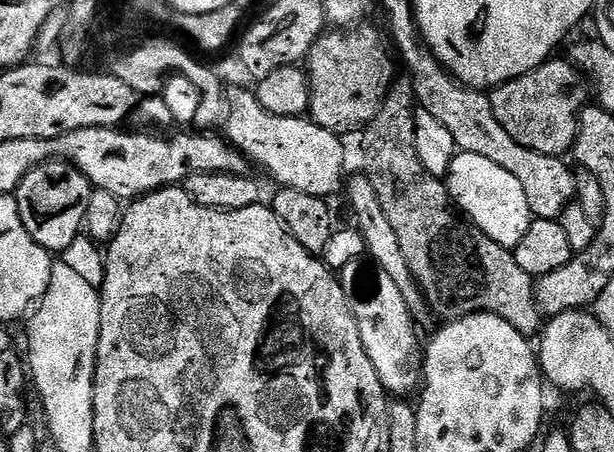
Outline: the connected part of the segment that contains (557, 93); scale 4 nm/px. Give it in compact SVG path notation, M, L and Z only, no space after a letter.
M548 60L533 72L525 72L525 76L517 76L505 84L494 87L489 97L493 116L497 116L497 124L501 124L501 128L505 128L505 132L509 132L509 136L513 136L517 144L521 144L521 148L529 148L533 152L558 158L566 155L566 150L568 153L574 147L575 138L579 135L579 115L583 113L583 107L589 102L587 98L589 86L584 75L570 61L555 61Z

